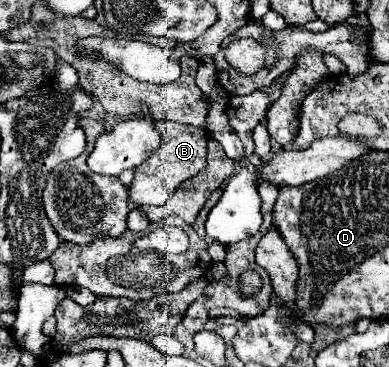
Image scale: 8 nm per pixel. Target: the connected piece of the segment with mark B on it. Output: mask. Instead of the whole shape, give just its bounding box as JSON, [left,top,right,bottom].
[130,121,206,205]

